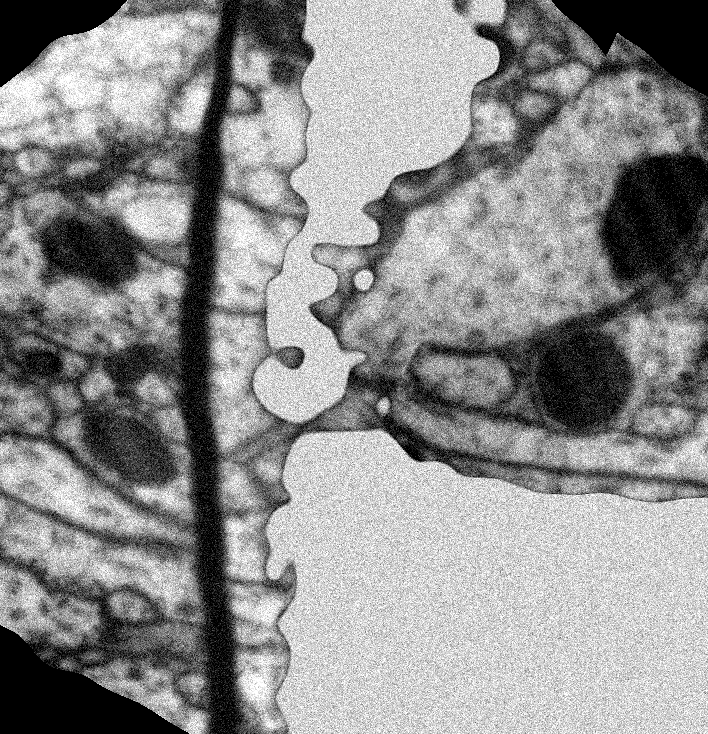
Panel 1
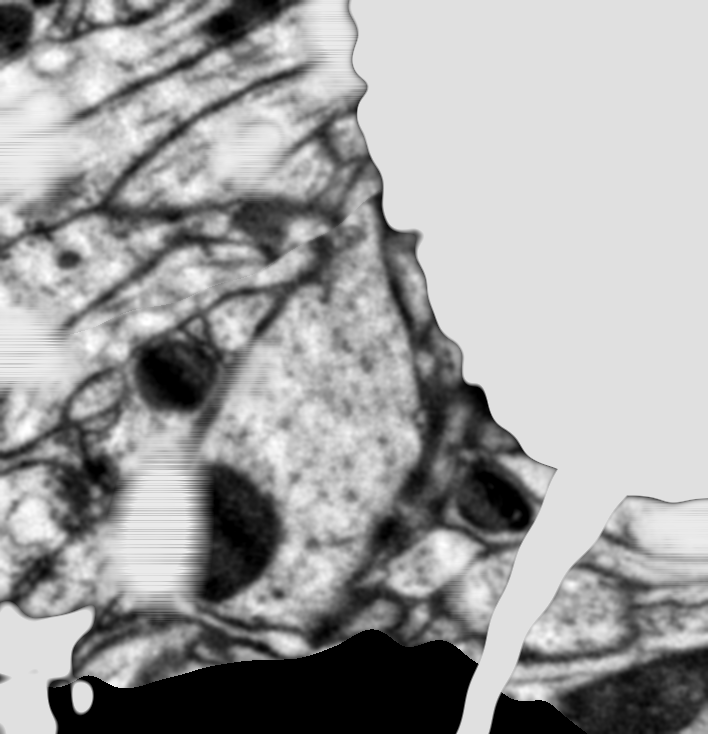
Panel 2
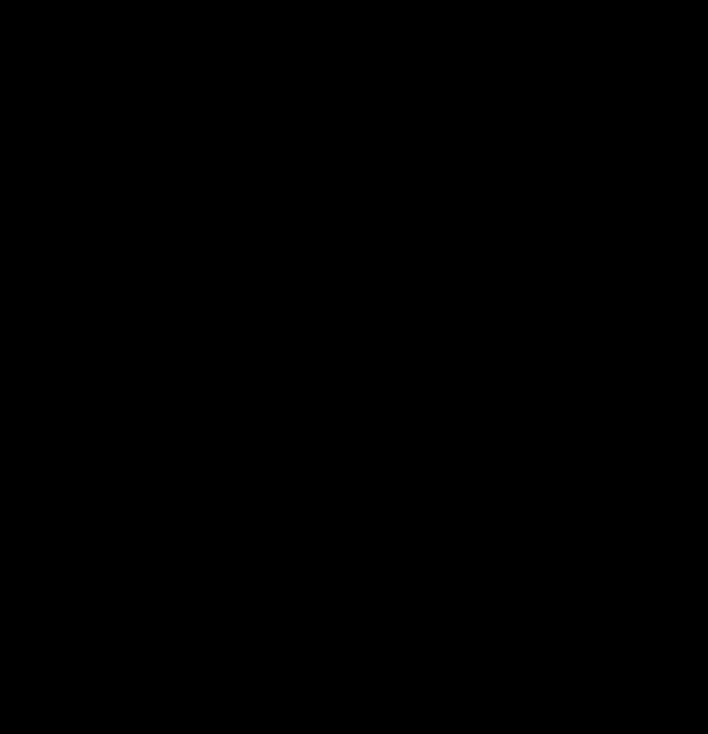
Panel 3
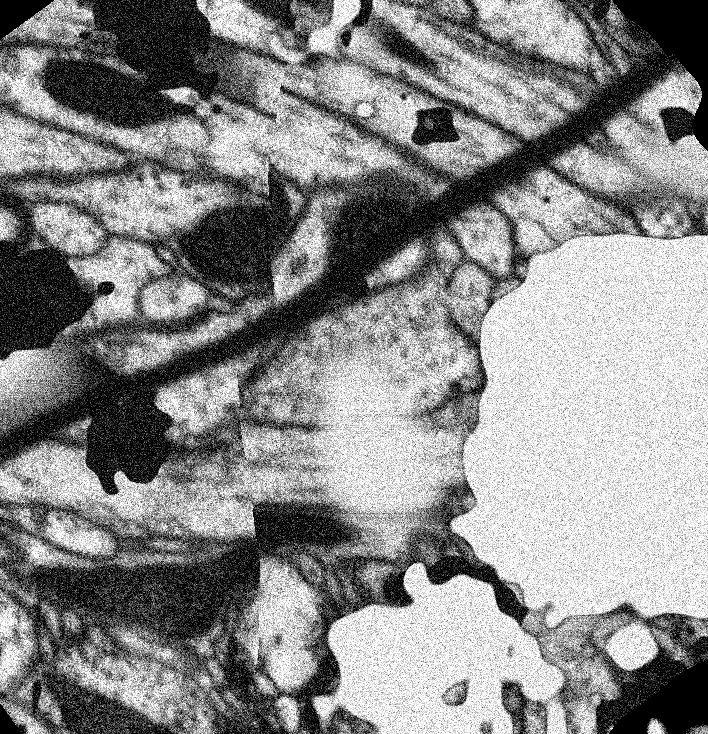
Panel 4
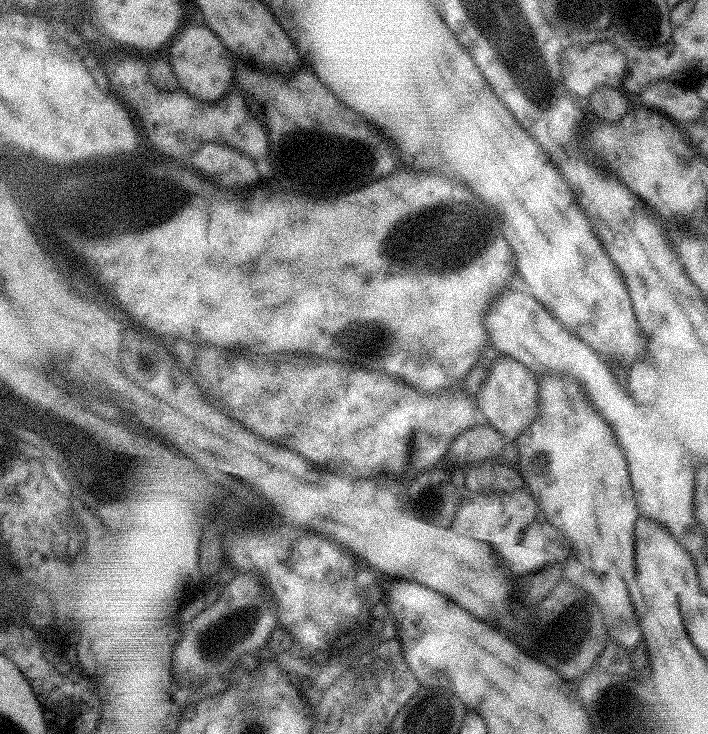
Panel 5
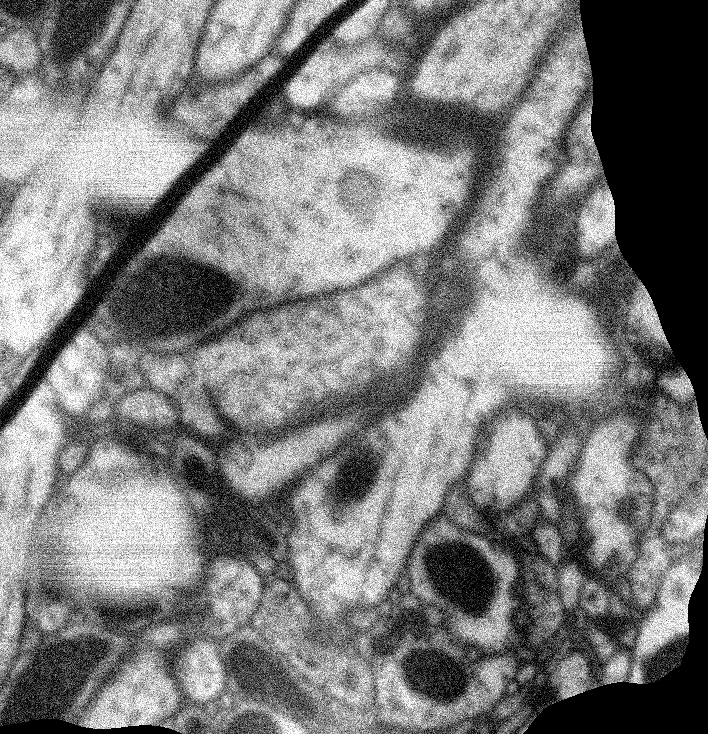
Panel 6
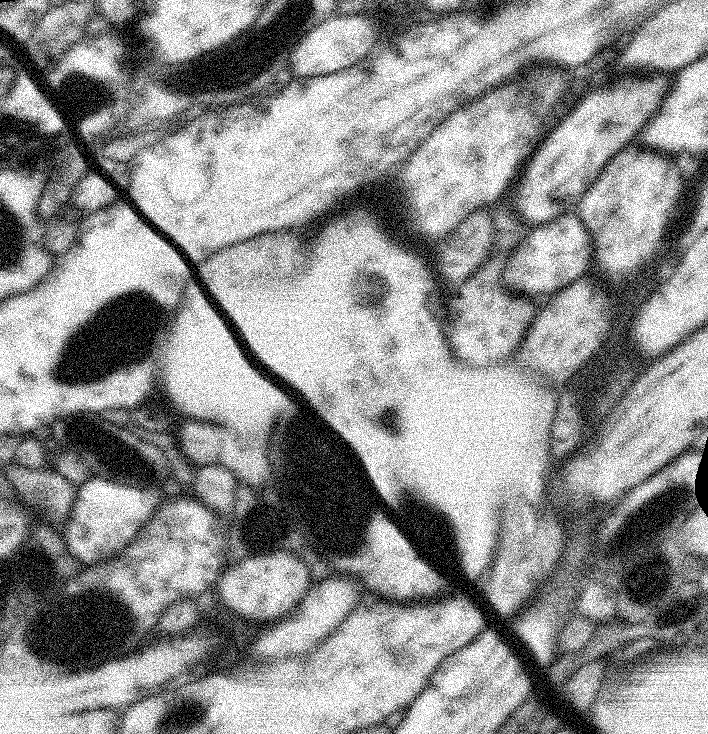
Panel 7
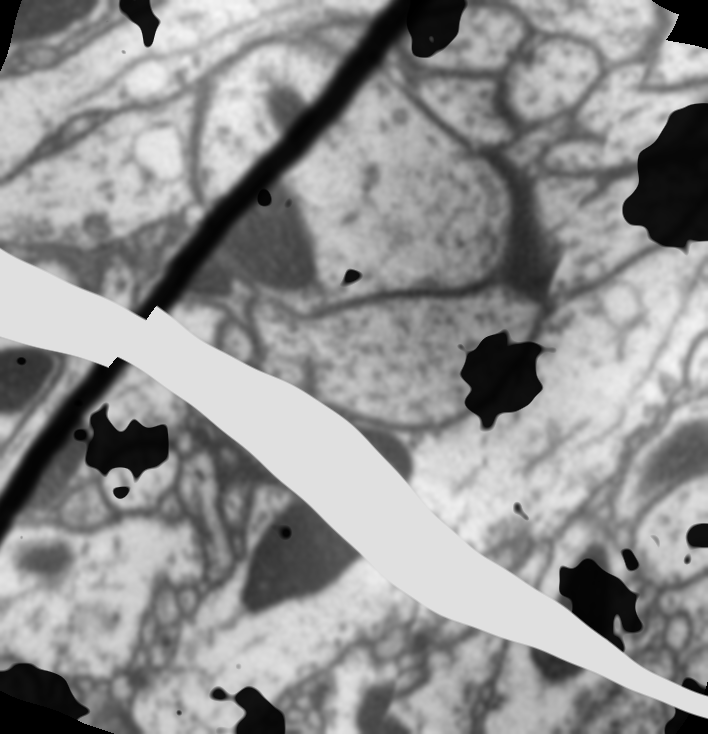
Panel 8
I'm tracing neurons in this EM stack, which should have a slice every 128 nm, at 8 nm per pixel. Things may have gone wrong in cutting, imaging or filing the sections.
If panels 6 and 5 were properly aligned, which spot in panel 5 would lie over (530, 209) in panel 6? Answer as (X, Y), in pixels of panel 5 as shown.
(62, 286)

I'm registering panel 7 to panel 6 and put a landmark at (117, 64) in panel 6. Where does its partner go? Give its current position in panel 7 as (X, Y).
(567, 520)

